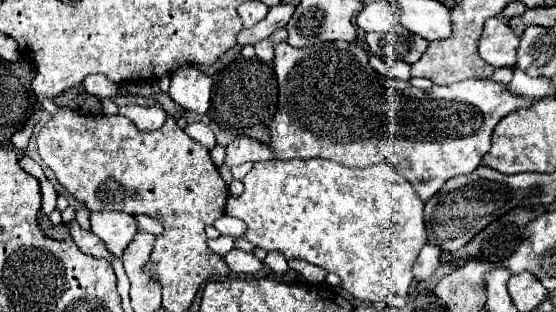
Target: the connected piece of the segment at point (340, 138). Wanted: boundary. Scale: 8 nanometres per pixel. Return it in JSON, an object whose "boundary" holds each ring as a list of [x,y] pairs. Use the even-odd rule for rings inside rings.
{"boundary":[[[289,43],[275,45],[275,75],[279,83],[279,105],[269,125],[271,147],[277,159],[311,159],[327,157],[347,167],[371,167],[387,163],[399,171],[417,191],[423,203],[431,199],[447,179],[471,173],[481,165],[483,155],[491,147],[491,133],[499,119],[511,111],[533,107],[539,99],[519,99],[507,91],[505,83],[493,79],[467,79],[453,85],[433,85],[429,91],[415,89],[409,81],[399,81],[379,75],[371,65],[367,51],[357,43],[321,43],[315,47],[291,47]],[[337,61],[337,75],[327,75],[325,63]]]}

